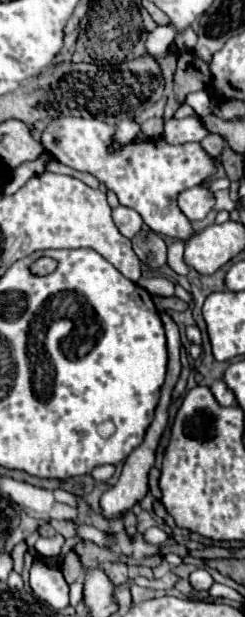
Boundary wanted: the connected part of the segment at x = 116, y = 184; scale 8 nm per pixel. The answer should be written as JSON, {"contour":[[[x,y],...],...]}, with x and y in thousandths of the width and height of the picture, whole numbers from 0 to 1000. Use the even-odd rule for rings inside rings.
{"contour":[[[220,190],[196,193],[163,232],[245,264],[400,287],[441,306],[482,316],[490,332],[555,339],[620,374],[743,391],[784,384],[792,374],[776,358],[727,335],[727,316],[751,306],[849,293],[882,280],[882,258],[849,251],[816,232],[694,235],[669,229],[669,222],[555,225],[482,238],[473,245],[449,245],[465,219],[473,203],[441,203],[400,193]]]}

